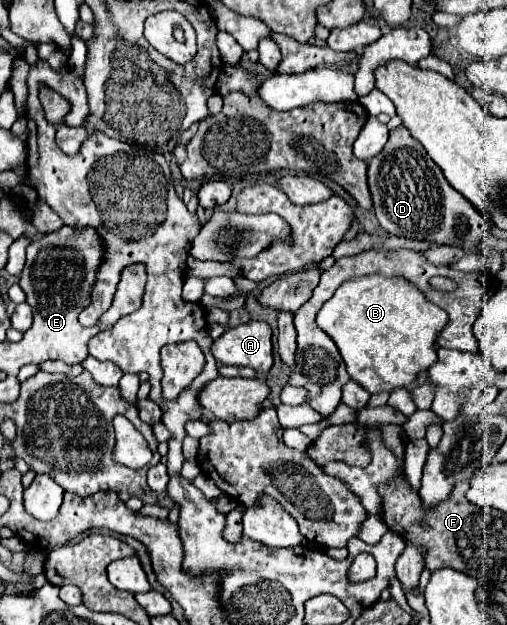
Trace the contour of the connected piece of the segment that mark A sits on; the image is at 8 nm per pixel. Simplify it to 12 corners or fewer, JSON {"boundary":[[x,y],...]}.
{"boundary":[[256,320],[214,340],[220,364],[272,368],[272,328]]}

